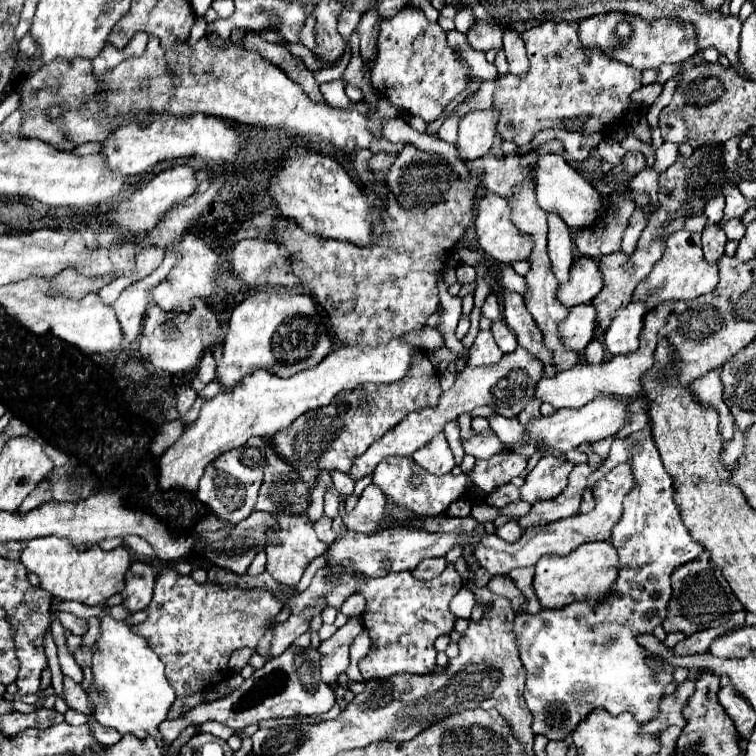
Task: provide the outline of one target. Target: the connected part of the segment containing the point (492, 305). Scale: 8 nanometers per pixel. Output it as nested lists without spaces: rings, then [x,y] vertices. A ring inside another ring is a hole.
[[[488,295],[486,297],[486,301],[484,301],[484,305],[482,305],[482,315],[484,317],[488,317],[488,319],[492,319],[492,321],[498,321],[498,319],[502,319],[502,313],[500,313],[500,305],[498,305],[498,301],[496,301],[496,295]]]

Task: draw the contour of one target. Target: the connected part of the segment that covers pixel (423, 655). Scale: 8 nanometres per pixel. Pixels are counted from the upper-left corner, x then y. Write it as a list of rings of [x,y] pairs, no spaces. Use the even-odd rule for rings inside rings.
[[[448,563],[444,573],[430,581],[418,581],[410,575],[410,571],[390,573],[388,577],[378,577],[378,579],[370,579],[370,577],[358,579],[350,575],[340,575],[338,583],[330,583],[326,579],[328,575],[330,575],[330,569],[326,567],[314,575],[310,587],[292,599],[290,603],[292,613],[302,611],[320,595],[328,597],[328,605],[334,605],[338,609],[348,595],[352,593],[364,595],[366,609],[362,613],[362,623],[372,639],[372,651],[360,661],[360,671],[366,681],[384,679],[396,673],[422,675],[436,667],[434,641],[440,635],[452,633],[454,623],[456,623],[456,615],[448,609],[450,599],[462,587],[462,579],[454,563]]]

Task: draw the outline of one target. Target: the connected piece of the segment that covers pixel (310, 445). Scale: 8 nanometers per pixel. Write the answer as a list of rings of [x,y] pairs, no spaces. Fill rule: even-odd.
[[[416,353],[412,357],[412,367],[404,379],[388,385],[362,385],[348,393],[338,393],[330,405],[320,407],[312,413],[304,413],[292,421],[286,431],[272,435],[272,445],[278,457],[284,457],[292,465],[302,481],[308,485],[308,497],[320,471],[342,471],[352,469],[352,461],[360,457],[374,441],[378,441],[386,431],[394,429],[408,413],[420,411],[436,405],[440,399],[440,381],[438,373],[432,367],[426,353]]]

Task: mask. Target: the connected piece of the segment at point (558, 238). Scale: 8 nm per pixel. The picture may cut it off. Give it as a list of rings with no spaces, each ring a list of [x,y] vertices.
[[[554,213],[548,215],[548,255],[552,263],[552,273],[558,281],[558,285],[564,285],[568,281],[568,269],[572,265],[574,247],[572,247],[572,235],[570,227]]]

